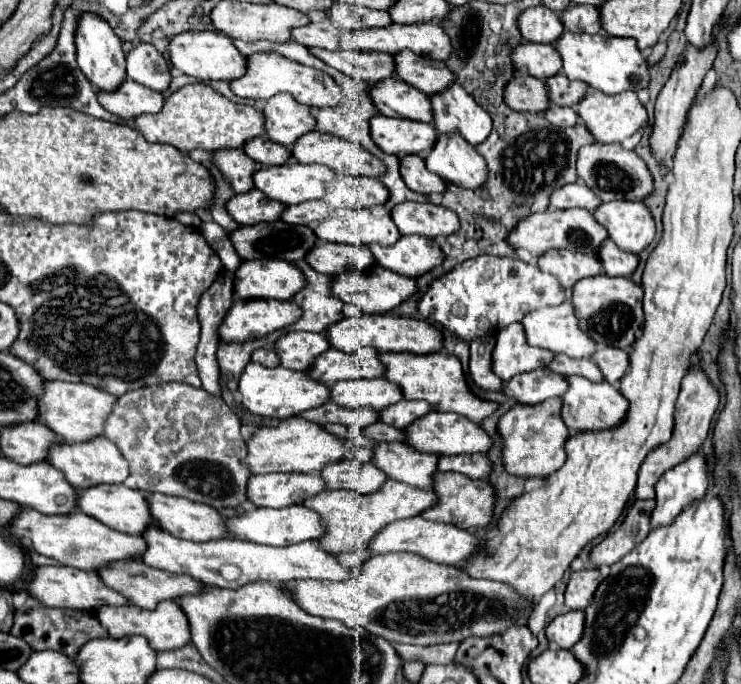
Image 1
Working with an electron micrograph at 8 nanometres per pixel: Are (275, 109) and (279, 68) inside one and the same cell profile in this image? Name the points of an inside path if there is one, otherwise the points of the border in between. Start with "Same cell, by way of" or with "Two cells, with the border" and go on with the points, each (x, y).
Two cells, with the border (267, 101), (272, 96), (286, 93), (294, 97), (300, 104), (316, 110)

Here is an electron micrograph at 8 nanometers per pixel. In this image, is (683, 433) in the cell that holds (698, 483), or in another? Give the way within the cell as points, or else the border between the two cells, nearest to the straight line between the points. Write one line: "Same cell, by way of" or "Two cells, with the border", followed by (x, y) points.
Two cells, with the border (655, 499), (655, 487), (658, 480), (668, 470), (671, 470), (674, 466), (677, 466), (680, 462), (683, 462), (686, 458), (700, 450)

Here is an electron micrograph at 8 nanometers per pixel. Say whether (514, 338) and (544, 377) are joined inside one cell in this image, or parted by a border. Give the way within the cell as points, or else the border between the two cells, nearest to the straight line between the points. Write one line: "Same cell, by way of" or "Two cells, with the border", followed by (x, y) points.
Two cells, with the border (505, 383), (508, 380), (511, 380), (515, 375), (531, 372), (532, 370), (537, 370), (538, 368), (549, 367)

